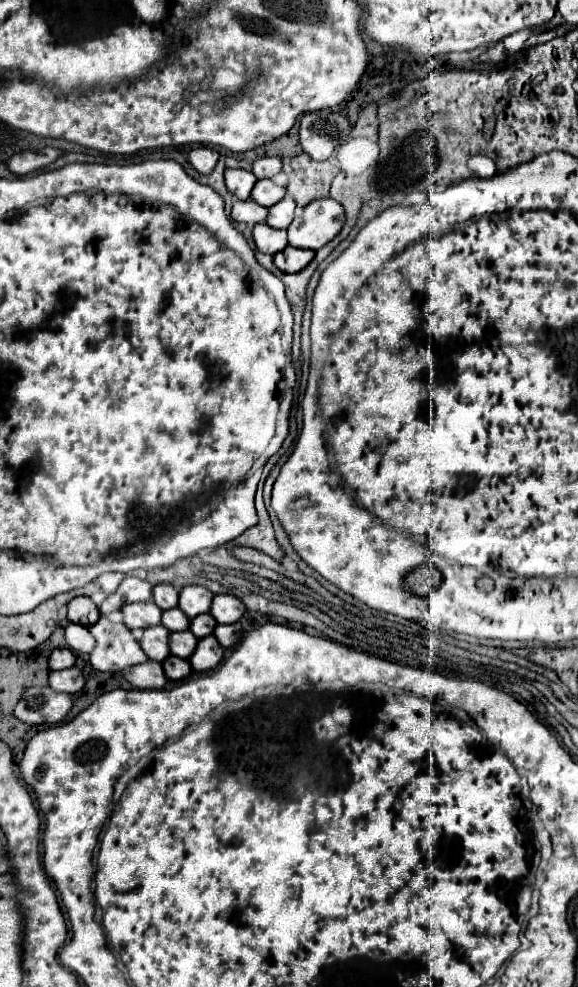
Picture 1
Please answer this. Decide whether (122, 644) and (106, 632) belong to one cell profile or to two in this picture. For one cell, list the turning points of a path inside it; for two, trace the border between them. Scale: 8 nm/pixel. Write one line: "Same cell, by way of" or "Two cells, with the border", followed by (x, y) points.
Same cell, by way of (116, 639)

